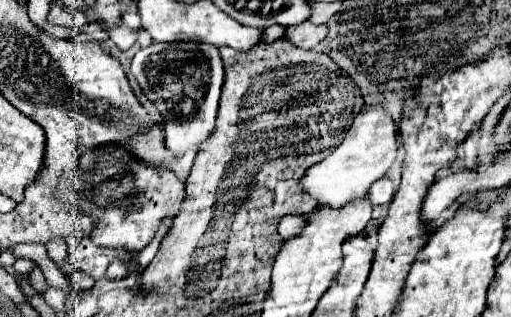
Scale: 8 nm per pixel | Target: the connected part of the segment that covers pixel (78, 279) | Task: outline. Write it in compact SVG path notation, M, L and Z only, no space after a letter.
M76 271L74 275L70 275L68 281L70 281L70 287L74 289L74 293L82 293L84 289L88 289L88 287L94 285L94 279L90 275L82 273L82 271Z

